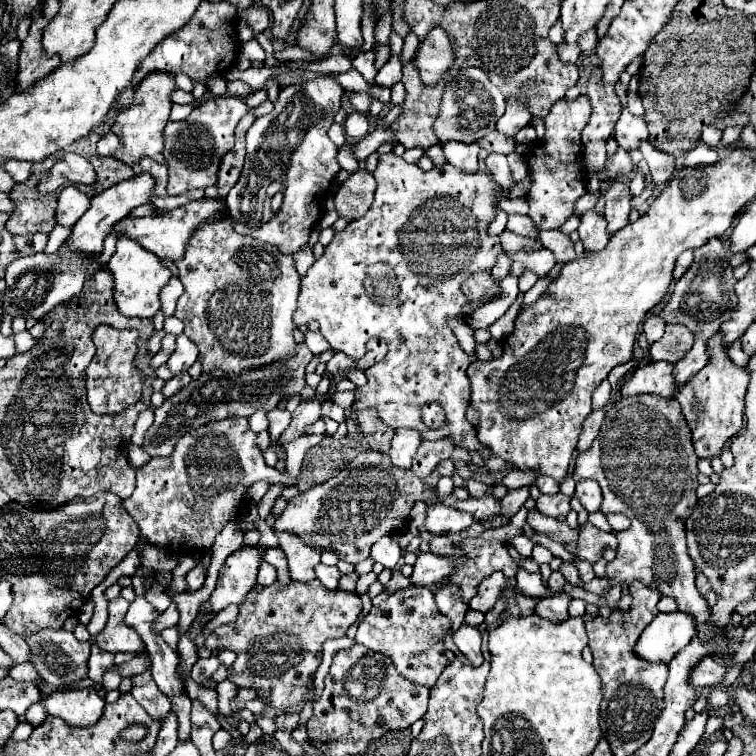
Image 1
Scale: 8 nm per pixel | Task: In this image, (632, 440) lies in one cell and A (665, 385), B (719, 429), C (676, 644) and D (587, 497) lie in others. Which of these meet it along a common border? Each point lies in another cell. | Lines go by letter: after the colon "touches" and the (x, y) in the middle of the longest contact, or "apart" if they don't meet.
A: touches (650, 393)
B: touches (688, 427)
C: touches (690, 615)
D: touches (597, 484)

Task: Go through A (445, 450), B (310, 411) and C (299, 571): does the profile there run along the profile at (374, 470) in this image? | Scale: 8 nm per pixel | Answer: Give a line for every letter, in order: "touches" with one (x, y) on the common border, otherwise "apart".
A: touches (421, 477)
B: apart
C: touches (300, 537)

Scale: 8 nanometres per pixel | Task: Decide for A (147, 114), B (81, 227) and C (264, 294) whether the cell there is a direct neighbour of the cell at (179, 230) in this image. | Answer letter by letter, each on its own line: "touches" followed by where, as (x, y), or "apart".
A: apart
B: touches (119, 221)
C: touches (193, 233)

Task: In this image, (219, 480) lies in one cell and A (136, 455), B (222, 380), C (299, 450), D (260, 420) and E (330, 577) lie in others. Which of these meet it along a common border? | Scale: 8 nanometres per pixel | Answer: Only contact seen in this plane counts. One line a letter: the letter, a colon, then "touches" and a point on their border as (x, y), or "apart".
A: touches (144, 463)
B: touches (196, 428)
C: touches (290, 476)
D: touches (250, 427)
E: apart

